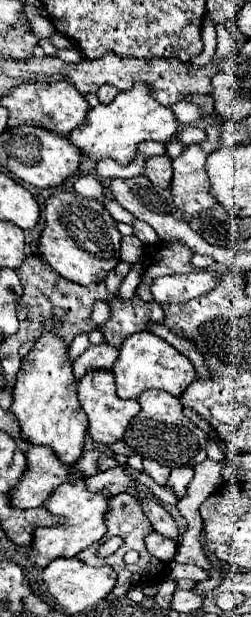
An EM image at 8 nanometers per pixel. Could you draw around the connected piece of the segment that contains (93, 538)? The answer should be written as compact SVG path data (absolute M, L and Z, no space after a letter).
M78 480L74 484L72 482L60 484L60 488L56 488L50 500L46 500L42 506L48 512L54 512L54 516L62 518L62 522L50 528L36 528L32 532L32 544L28 548L28 560L32 566L46 568L48 562L52 562L54 558L74 558L78 552L98 542L106 532L104 514L108 510L108 498L104 494L88 492L84 480Z

